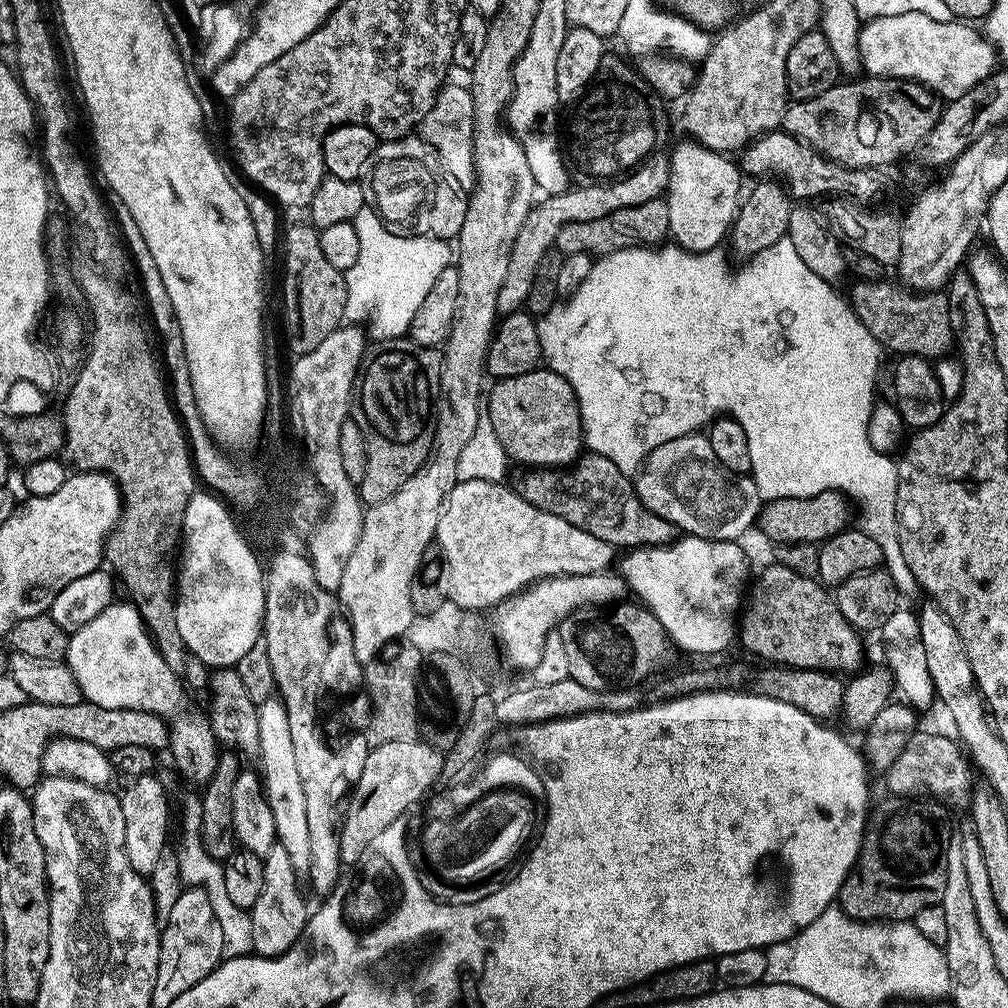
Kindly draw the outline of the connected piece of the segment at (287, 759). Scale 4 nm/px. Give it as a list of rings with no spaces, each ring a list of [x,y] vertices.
[[[274,694],[266,702],[258,705],[258,738],[260,750],[258,762],[264,767],[262,788],[268,791],[268,808],[272,811],[272,820],[276,823],[276,832],[280,835],[279,845],[290,854],[290,862],[294,862],[294,870],[298,874],[312,864],[312,843],[314,837],[309,833],[306,818],[306,790],[302,774],[294,758],[294,747],[291,742],[291,722],[287,718],[286,706],[279,695]]]

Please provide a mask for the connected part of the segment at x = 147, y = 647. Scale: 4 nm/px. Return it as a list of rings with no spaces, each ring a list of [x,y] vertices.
[[[131,602],[109,604],[94,622],[88,622],[68,637],[66,665],[85,701],[97,708],[133,708],[171,718],[184,704],[181,677],[156,651],[144,627],[144,619]]]

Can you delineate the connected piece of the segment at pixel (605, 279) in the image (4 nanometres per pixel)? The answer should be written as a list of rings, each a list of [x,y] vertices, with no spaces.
[[[787,238],[780,239],[768,249],[752,256],[746,264],[737,270],[736,276],[728,269],[720,250],[693,252],[675,242],[664,242],[659,246],[629,246],[618,248],[614,252],[601,255],[593,263],[586,278],[571,289],[572,297],[568,304],[556,302],[548,312],[536,320],[536,329],[540,339],[540,354],[543,363],[553,372],[564,376],[576,395],[580,407],[580,427],[582,440],[588,452],[610,458],[618,470],[632,474],[643,464],[649,452],[653,452],[662,442],[670,442],[679,436],[696,434],[700,428],[711,425],[720,418],[731,418],[742,426],[746,434],[746,446],[750,446],[752,471],[750,479],[756,483],[756,492],[761,501],[778,498],[806,498],[823,492],[843,493],[849,501],[860,503],[859,531],[870,534],[880,544],[884,560],[890,565],[893,577],[908,576],[906,558],[902,558],[902,546],[898,538],[896,525],[896,465],[897,461],[889,453],[874,450],[868,437],[868,423],[872,417],[874,399],[868,379],[872,371],[880,364],[882,349],[872,335],[862,326],[859,315],[836,293],[837,289],[828,284],[822,277],[810,270],[798,253],[793,243]]]

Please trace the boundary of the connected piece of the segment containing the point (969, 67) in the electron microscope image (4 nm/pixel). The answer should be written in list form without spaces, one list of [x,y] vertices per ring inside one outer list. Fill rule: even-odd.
[[[918,11],[871,18],[860,29],[859,52],[863,69],[874,76],[900,78],[927,86],[935,95],[944,93],[948,100],[960,98],[991,76],[998,64],[993,41],[972,26],[975,25],[954,18],[934,21]]]

